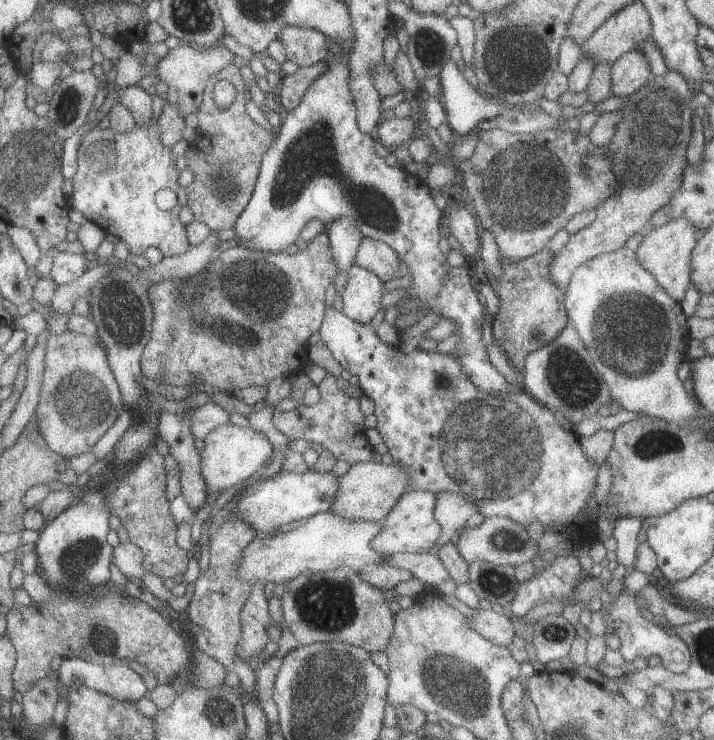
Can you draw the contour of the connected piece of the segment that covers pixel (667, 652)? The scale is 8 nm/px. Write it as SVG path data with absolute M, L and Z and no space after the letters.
M624 587L623 593L615 599L615 602L607 608L606 616L612 618L615 634L621 642L619 651L625 661L630 662L638 657L647 659L652 654L656 654L660 656L662 666L673 673L683 673L690 666L690 651L686 643L680 637L666 633L662 627L652 621L644 619L640 614L634 593Z

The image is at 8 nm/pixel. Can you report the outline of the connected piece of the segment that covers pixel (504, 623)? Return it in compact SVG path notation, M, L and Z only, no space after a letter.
M476 609L472 617L469 618L469 623L484 638L498 645L512 647L515 630L511 619L508 619L504 613L492 609Z

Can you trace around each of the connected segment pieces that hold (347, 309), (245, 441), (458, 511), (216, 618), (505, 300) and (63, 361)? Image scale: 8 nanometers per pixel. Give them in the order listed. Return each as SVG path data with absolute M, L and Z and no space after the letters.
M354 265L344 290L343 311L356 322L370 323L382 310L384 279L374 271Z
M234 423L217 428L205 438L204 442L205 447L201 449L203 475L207 482L207 491L212 498L217 498L232 486L238 486L240 482L254 476L273 458L276 449L268 435L264 435L252 426L243 427Z
M453 490L438 495L437 519L445 528L442 542L450 542L456 532L462 532L468 527L468 522L474 513L479 512L478 503L466 499L465 495Z
M234 514L219 531L210 536L211 562L205 574L196 581L195 594L188 607L190 619L202 628L202 633L191 637L200 650L227 666L228 673L237 669L237 648L243 637L243 610L253 593L253 584L244 582L237 572L237 562L244 550L260 536L259 532L244 519Z
M546 248L516 262L508 262L502 255L499 258L499 279L494 277L491 280L488 276L499 300L498 310L492 320L493 336L502 352L519 372L522 372L525 358L530 353L556 338L568 324L565 289L561 289L549 279L549 266L553 256L554 253Z
M74 331L52 334L46 362L43 395L36 418L49 445L62 456L74 458L96 446L128 406L114 374L109 350L96 338Z

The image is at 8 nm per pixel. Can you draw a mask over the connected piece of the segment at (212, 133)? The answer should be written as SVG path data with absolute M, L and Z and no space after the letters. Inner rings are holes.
M235 62L209 80L205 101L198 112L197 139L190 143L189 150L184 154L188 167L195 175L193 183L187 188L189 206L195 218L205 222L214 232L234 229L241 220L257 189L266 153L277 141L276 130L266 128L266 124L258 122L248 113L246 86L248 88L242 67ZM225 80L236 85L238 96L230 108L221 109L213 96L218 83Z

